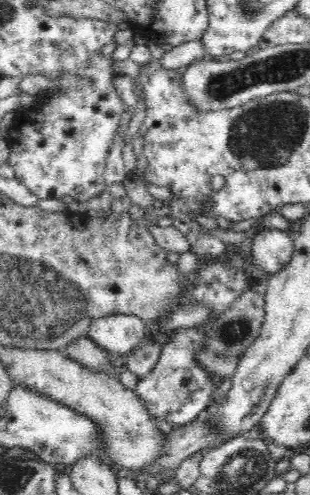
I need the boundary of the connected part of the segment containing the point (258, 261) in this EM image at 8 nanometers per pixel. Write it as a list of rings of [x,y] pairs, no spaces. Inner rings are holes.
[[[266,227],[252,238],[248,266],[258,266],[273,275],[287,265],[294,249],[294,241],[287,231]]]

